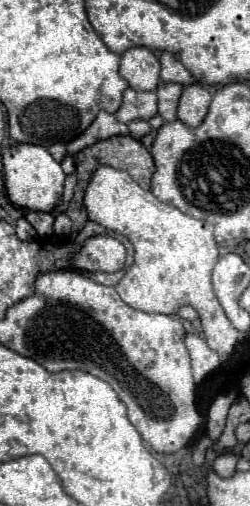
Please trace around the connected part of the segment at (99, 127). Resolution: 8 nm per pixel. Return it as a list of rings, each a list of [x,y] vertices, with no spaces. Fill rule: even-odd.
[[[100,111],[96,115],[94,123],[82,135],[78,135],[74,141],[70,141],[66,145],[66,157],[62,159],[62,169],[66,175],[74,173],[74,169],[76,169],[74,155],[80,149],[84,149],[88,145],[94,145],[100,139],[110,139],[114,135],[128,135],[128,127],[124,123],[120,123],[114,115],[110,115],[106,111]]]

